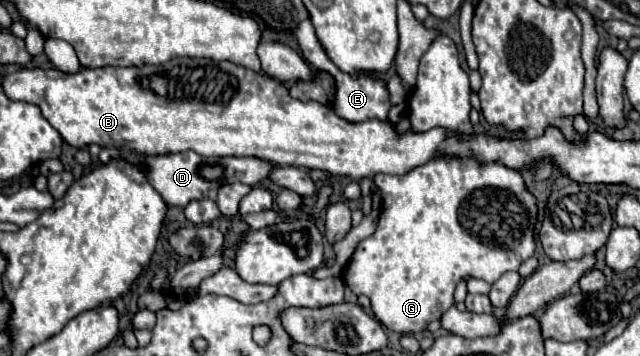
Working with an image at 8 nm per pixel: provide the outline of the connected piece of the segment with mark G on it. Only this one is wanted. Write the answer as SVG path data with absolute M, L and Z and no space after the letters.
M436 154L432 160L428 160L426 164L422 166L416 166L412 168L410 172L402 174L402 176L386 176L386 174L376 174L374 176L374 184L378 186L380 190L380 196L382 196L382 208L380 208L380 220L378 220L378 228L376 232L362 240L352 258L348 260L344 272L342 272L342 278L344 278L344 284L356 294L364 294L372 300L372 312L374 316L380 320L382 326L386 326L388 330L396 332L396 334L418 334L418 332L424 332L426 326L432 322L432 320L438 320L454 302L454 288L456 284L470 276L470 278L480 278L480 280L486 280L488 284L494 284L504 272L508 270L518 270L518 266L528 260L532 254L534 254L534 224L536 224L536 200L534 196L526 190L524 186L524 180L522 176L516 172L516 170L510 170L506 168L504 164L500 162L480 162L476 158L458 158L458 156L448 156L448 154Z

